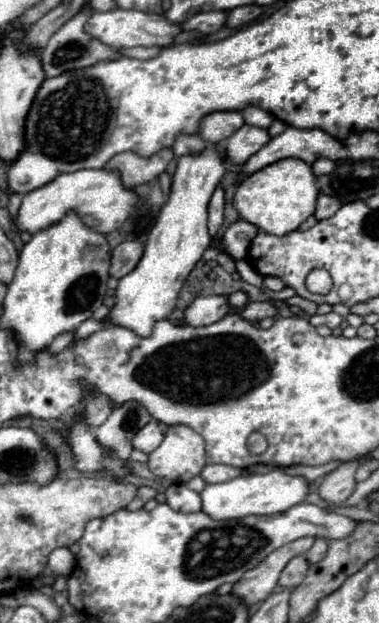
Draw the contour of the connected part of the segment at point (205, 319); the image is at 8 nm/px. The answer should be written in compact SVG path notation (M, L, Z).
M210 295L210 297L196 297L190 307L186 307L186 323L194 327L210 325L224 319L230 313L228 297L224 295Z

